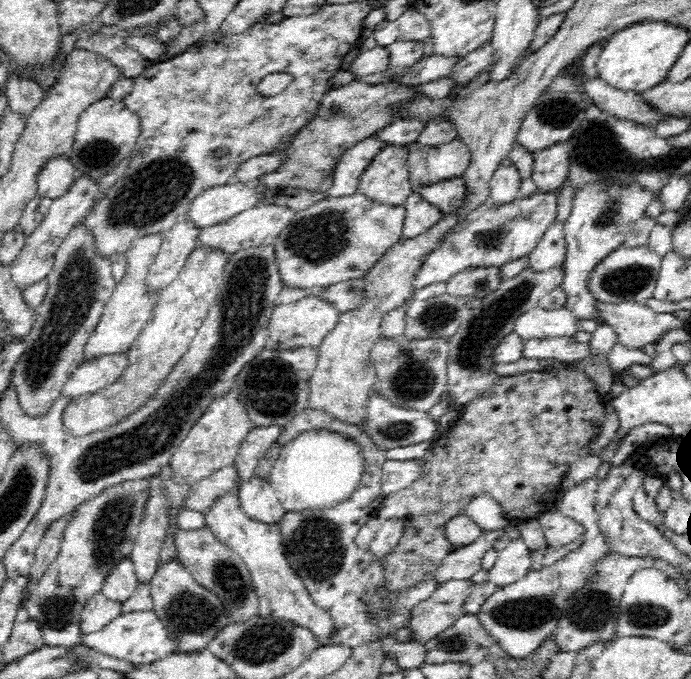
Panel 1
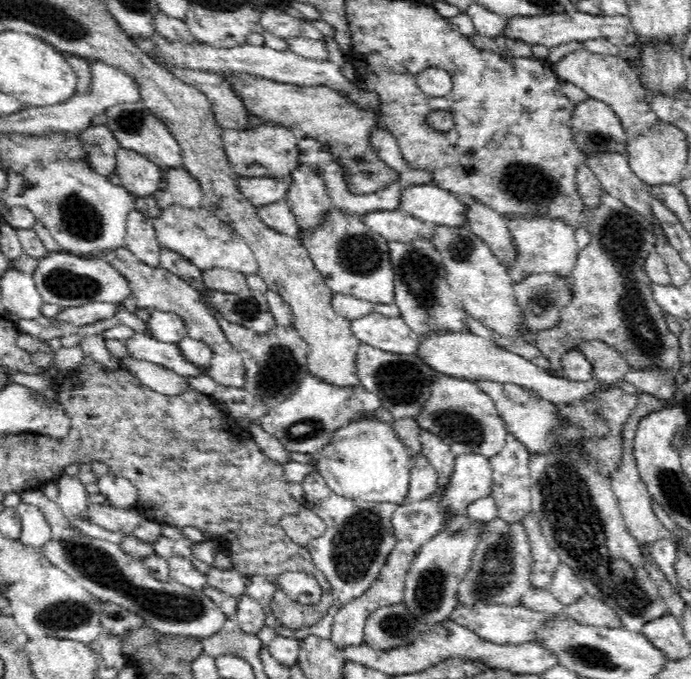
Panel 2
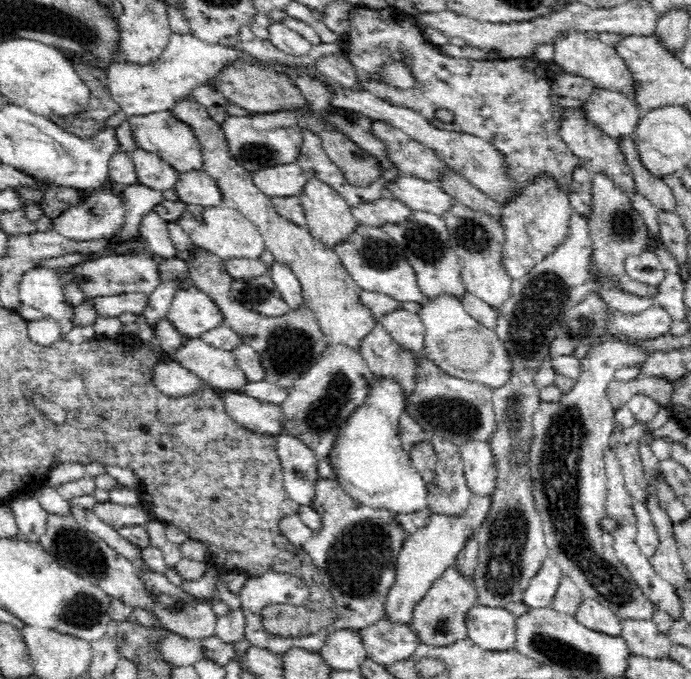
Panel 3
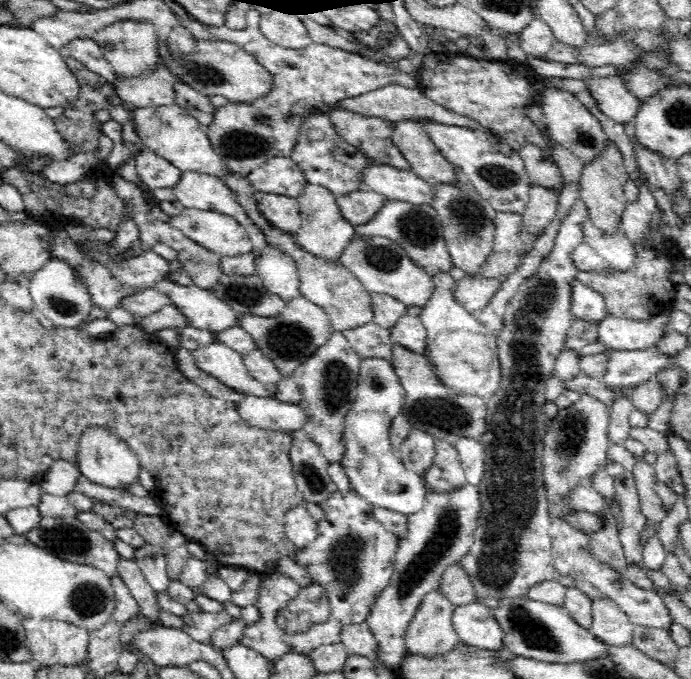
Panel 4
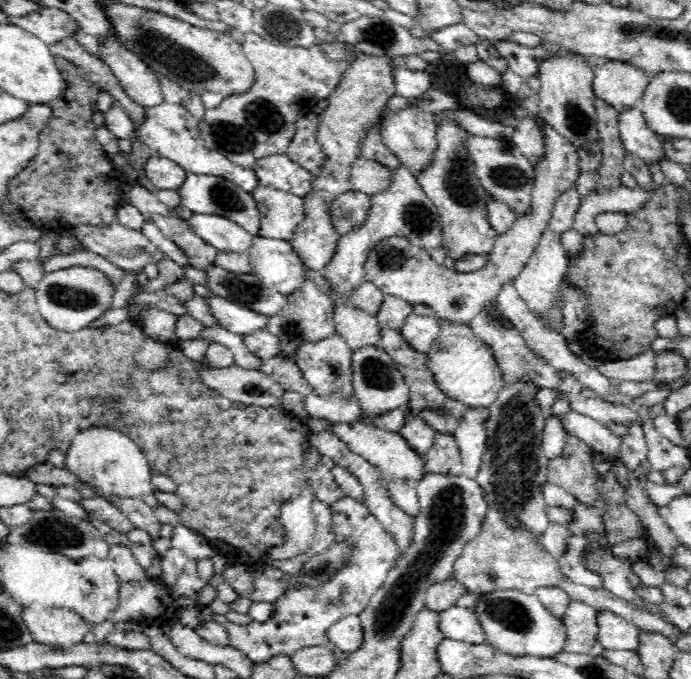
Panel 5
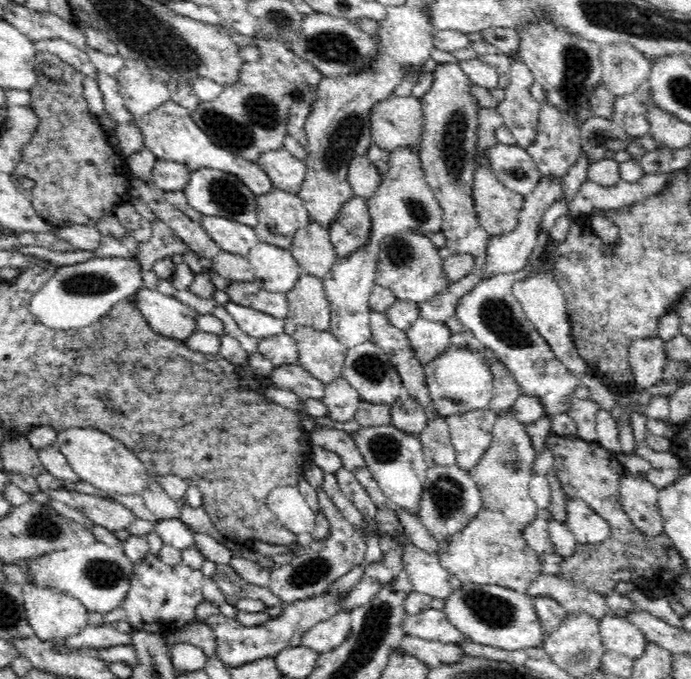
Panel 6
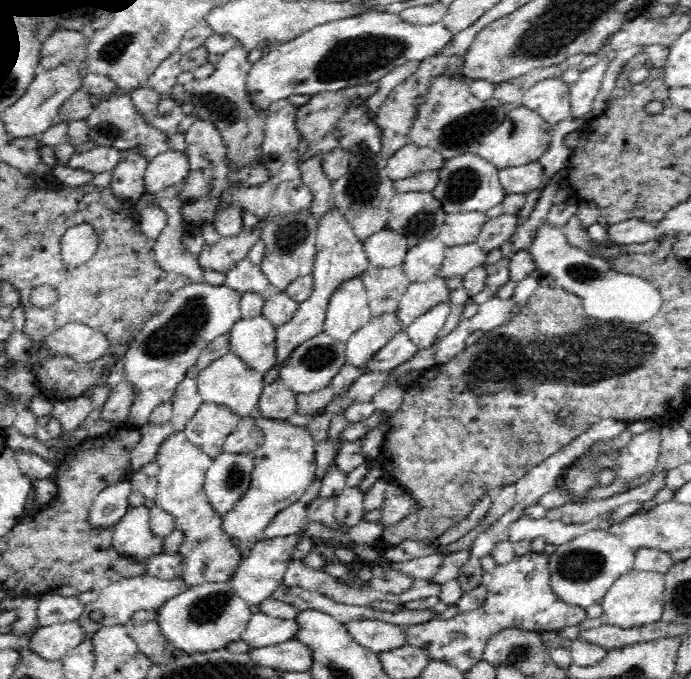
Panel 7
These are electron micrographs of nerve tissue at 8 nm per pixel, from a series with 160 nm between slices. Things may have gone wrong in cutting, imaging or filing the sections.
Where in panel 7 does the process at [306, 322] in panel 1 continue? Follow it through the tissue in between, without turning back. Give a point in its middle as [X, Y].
[251, 341]

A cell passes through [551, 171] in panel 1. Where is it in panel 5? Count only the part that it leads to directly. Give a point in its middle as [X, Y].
[165, 174]

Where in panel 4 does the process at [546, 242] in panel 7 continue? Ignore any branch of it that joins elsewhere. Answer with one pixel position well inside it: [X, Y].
[64, 298]

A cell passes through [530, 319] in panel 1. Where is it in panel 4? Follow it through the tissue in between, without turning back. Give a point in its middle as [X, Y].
[200, 308]

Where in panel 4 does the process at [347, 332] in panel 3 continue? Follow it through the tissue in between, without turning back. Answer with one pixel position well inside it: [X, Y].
[330, 285]

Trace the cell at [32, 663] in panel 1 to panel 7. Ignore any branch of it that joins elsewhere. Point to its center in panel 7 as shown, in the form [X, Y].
[206, 618]

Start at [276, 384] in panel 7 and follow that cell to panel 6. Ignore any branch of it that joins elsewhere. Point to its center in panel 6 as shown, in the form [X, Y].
[406, 416]

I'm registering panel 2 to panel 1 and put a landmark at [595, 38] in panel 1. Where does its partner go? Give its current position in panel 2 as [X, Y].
[85, 51]

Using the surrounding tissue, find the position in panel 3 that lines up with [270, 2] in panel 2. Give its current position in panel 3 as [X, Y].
[269, 2]

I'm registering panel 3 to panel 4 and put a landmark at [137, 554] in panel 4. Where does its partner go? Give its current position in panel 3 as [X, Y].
[134, 554]

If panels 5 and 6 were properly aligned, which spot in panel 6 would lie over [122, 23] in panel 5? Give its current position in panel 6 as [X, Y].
[120, 19]

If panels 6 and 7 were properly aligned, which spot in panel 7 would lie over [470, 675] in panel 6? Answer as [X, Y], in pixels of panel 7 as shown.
[214, 677]

